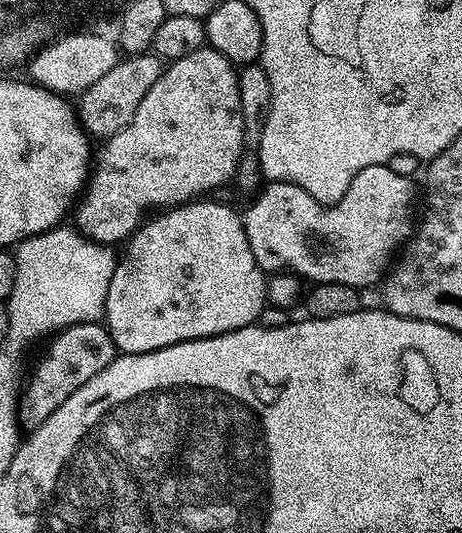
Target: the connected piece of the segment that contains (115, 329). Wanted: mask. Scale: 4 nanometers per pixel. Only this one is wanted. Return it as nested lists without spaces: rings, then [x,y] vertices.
[[[191,201],[182,204],[181,207],[171,207],[147,218],[142,226],[130,236],[125,244],[126,252],[120,255],[115,262],[112,281],[108,281],[108,297],[106,298],[106,314],[104,326],[109,331],[115,348],[123,355],[139,355],[149,351],[159,351],[170,347],[173,343],[183,343],[189,339],[211,339],[214,335],[227,335],[230,331],[239,331],[241,327],[257,324],[260,313],[266,306],[267,276],[252,255],[252,248],[248,245],[248,237],[245,236],[243,216],[226,203],[206,203],[210,201]]]

